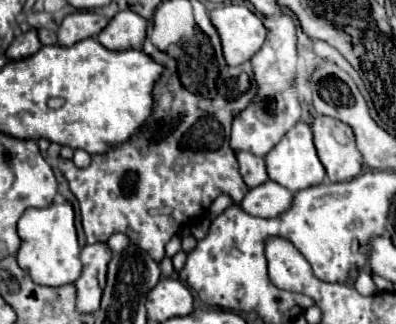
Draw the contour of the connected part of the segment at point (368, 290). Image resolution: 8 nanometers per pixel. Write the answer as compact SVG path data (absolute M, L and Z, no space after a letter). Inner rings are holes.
M361 270L357 274L357 278L355 278L355 290L359 294L363 294L363 296L373 296L377 292L377 288L373 284L373 278L371 278L371 274L367 270Z

